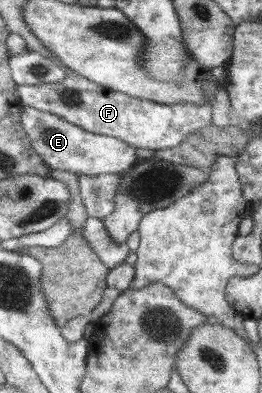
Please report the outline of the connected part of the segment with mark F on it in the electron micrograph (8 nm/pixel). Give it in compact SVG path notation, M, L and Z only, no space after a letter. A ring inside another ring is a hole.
M79 74L65 76L59 83L18 85L16 96L21 107L27 105L54 113L85 131L116 137L139 149L167 150L177 147L194 131L212 124L212 106L207 103L163 105L108 90Z

